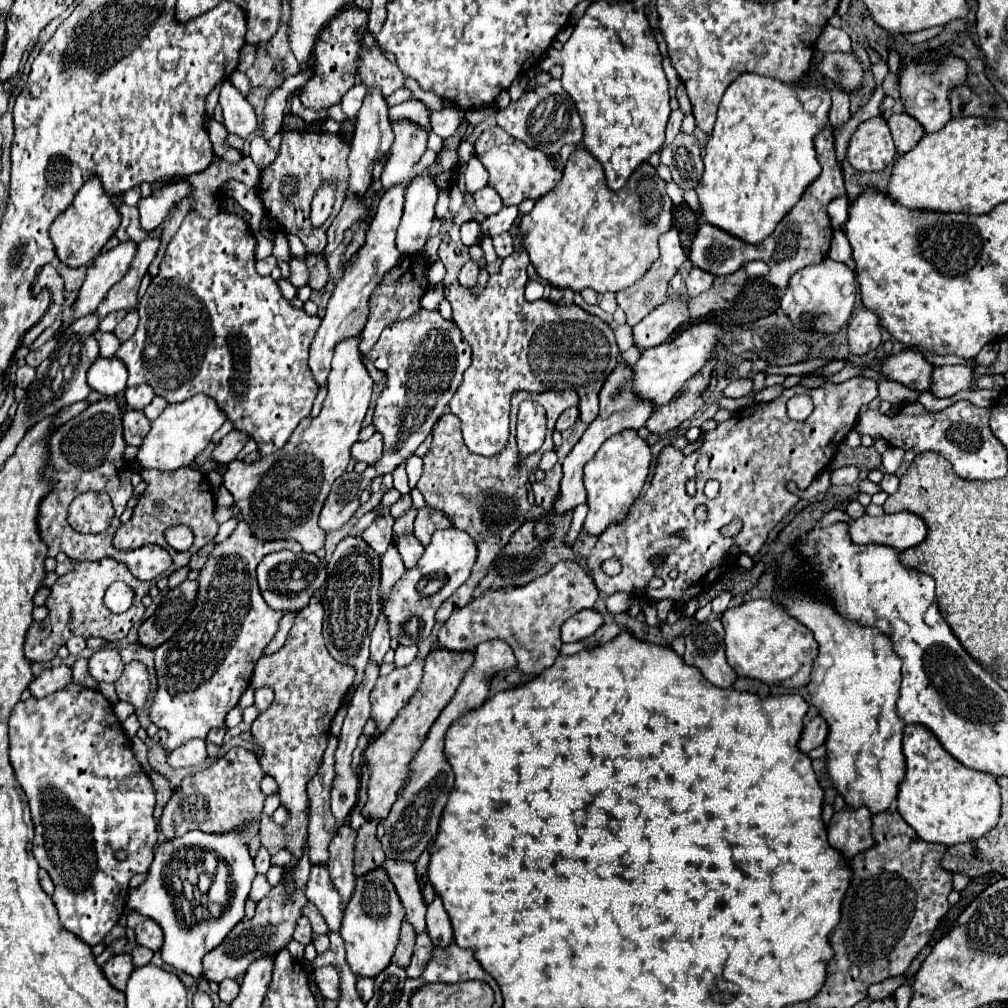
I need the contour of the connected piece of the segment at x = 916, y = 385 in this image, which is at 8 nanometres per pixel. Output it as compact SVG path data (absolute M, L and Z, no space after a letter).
M903 349L897 355L887 357L879 369L885 379L897 381L919 393L929 389L929 371L933 371L933 367L923 359L919 351L911 349Z

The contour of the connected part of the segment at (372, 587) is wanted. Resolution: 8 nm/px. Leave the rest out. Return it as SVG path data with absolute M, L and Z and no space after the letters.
M345 537L337 545L333 557L329 559L327 581L319 589L321 605L325 611L323 617L325 647L335 661L351 665L357 673L341 707L349 705L349 699L353 697L355 689L361 685L365 667L369 663L369 639L379 617L379 583L381 583L381 569L379 569L377 553L373 553L363 539Z

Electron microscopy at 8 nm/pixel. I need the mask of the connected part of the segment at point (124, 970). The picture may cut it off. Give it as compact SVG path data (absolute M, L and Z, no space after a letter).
M119 953L119 955L113 955L103 967L103 975L109 979L109 983L119 989L119 991L125 991L125 983L133 971L133 963L129 959L129 953Z

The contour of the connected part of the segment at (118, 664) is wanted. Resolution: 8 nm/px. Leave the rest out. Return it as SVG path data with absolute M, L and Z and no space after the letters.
M105 647L93 653L93 657L89 659L89 673L101 683L115 683L117 677L121 677L123 671L123 661L117 649L113 647Z

